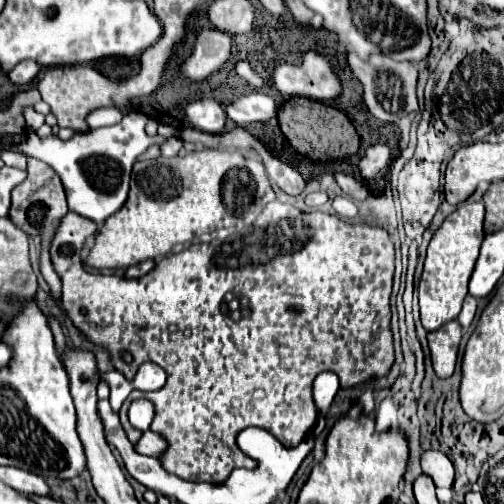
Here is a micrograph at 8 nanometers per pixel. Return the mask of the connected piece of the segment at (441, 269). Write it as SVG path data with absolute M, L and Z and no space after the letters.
M464 202L434 232L424 262L422 280L418 284L420 320L426 332L436 330L450 320L456 320L456 316L460 314L464 296L468 294L468 280L474 270L480 244L484 240L482 222L484 222L482 202Z

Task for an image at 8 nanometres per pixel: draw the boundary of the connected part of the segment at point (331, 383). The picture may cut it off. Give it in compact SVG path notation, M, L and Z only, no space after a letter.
M322 372L314 380L314 402L321 415L326 415L338 392L338 376L334 372Z

